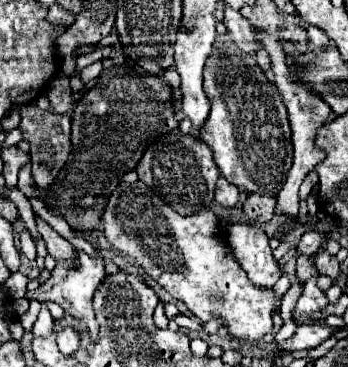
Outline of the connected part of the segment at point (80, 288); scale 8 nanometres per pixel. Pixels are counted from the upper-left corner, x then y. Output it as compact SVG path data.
M76 252L74 260L58 260L50 278L40 284L34 292L26 292L26 300L38 300L38 302L46 302L52 300L56 304L60 304L64 308L66 314L72 314L74 318L78 318L90 332L92 340L98 338L98 322L94 318L94 308L92 308L92 294L96 292L98 284L104 280L106 272L104 272L104 260L100 256L88 256L84 252Z

